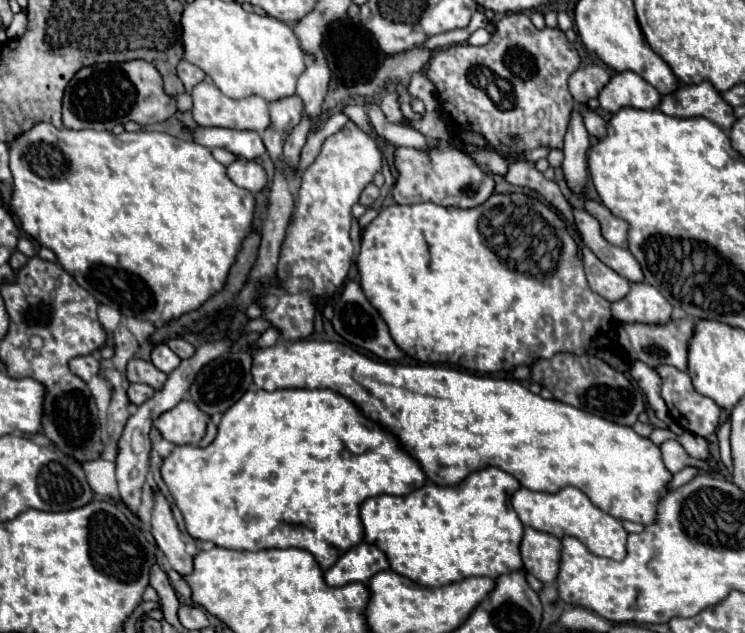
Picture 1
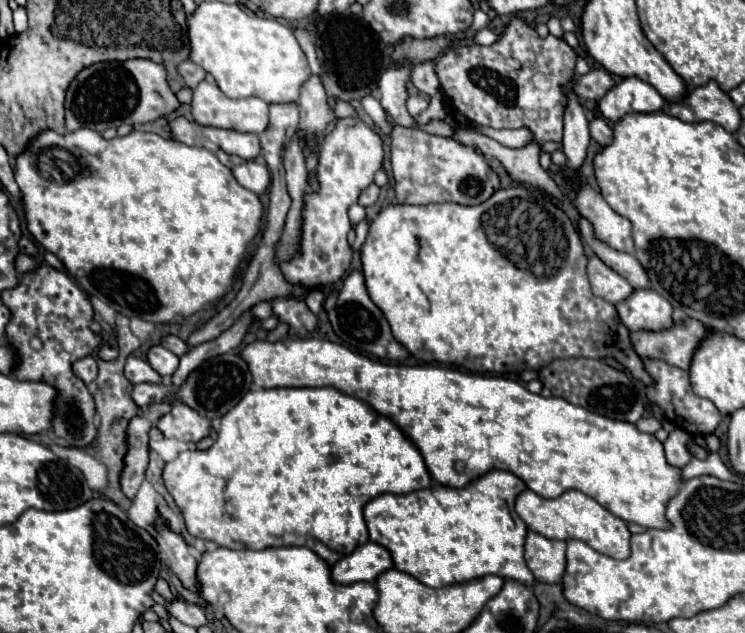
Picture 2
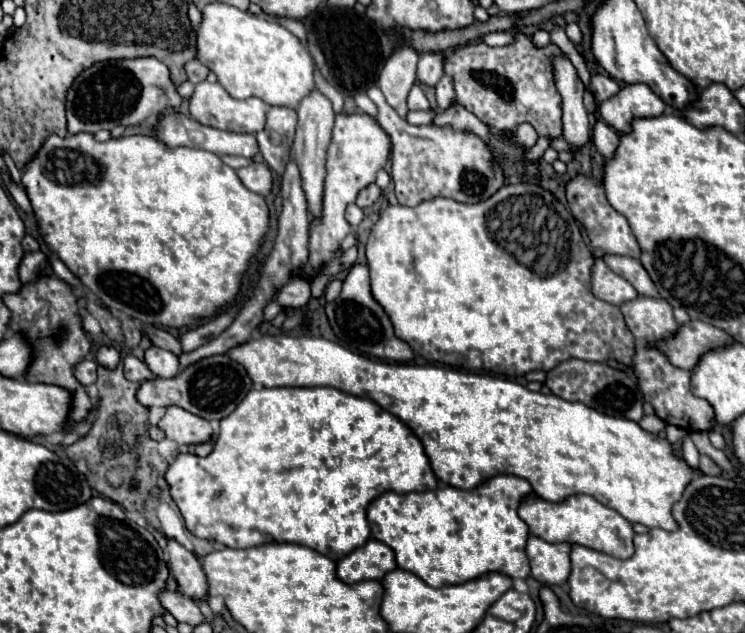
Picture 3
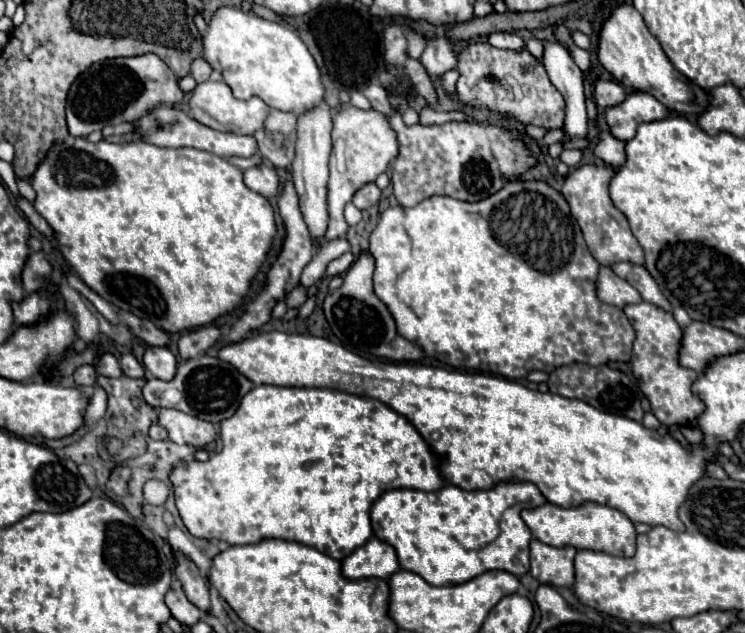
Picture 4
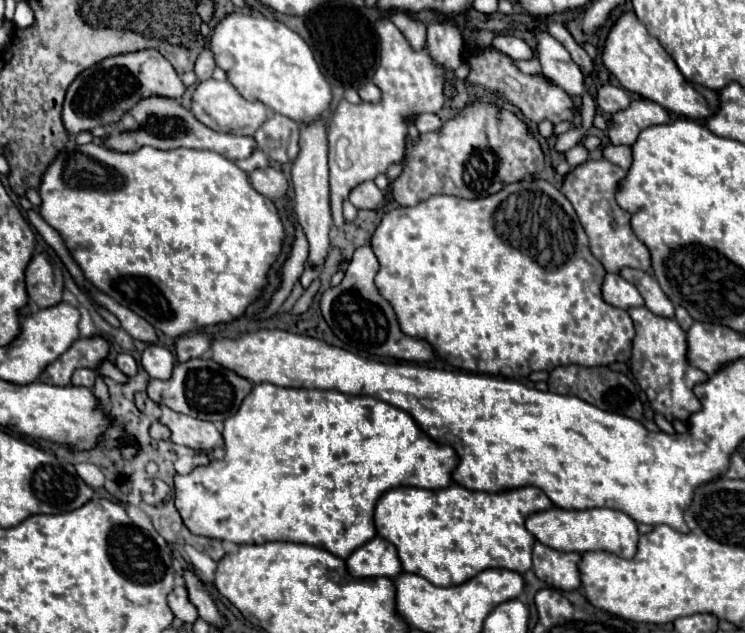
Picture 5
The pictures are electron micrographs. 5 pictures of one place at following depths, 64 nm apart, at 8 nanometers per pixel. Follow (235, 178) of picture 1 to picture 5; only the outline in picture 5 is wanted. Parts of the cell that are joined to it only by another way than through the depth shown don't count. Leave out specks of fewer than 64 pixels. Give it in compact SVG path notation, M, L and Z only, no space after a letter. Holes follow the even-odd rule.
M264 168L264 170L254 170L250 174L250 182L260 192L262 196L268 196L272 200L284 198L288 192L288 180L278 168Z

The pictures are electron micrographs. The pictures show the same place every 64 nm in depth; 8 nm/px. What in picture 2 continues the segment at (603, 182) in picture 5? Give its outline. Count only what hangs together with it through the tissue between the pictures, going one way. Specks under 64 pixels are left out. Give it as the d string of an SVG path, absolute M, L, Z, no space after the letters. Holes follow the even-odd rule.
M582 186L574 196L574 206L578 208L580 216L592 224L594 236L600 242L608 244L614 250L634 254L630 222L624 216L616 214L606 204L606 200L602 198L602 194L598 190L594 190L590 186Z

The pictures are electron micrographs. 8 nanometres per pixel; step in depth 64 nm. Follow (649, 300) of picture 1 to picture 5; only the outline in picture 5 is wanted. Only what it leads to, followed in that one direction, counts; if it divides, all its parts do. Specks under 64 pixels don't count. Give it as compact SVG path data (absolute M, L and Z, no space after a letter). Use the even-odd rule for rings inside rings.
M646 306L630 308L628 314L634 320L634 330L636 330L632 358L630 358L632 376L646 392L650 406L656 412L664 414L666 420L676 418L686 422L688 416L700 410L700 402L692 392L694 386L708 380L706 372L700 372L698 368L692 368L692 364L688 364L686 332L678 326L676 320L656 316Z

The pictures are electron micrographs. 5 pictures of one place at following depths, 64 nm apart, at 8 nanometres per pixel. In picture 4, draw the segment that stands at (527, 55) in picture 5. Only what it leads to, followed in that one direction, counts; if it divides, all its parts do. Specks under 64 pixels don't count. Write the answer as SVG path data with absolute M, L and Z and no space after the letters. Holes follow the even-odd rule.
M494 32L488 36L488 42L496 48L504 48L504 50L514 50L514 52L520 52L524 50L524 40L514 34L514 32Z

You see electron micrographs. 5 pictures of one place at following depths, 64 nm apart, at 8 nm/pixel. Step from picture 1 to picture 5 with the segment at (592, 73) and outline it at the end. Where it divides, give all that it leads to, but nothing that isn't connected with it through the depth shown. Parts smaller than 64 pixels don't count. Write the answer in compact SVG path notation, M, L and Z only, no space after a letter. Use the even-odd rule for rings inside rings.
M606 84L606 86L602 86L602 88L598 90L596 102L598 102L598 106L600 106L606 114L616 114L616 112L628 108L628 104L630 104L630 94L628 94L626 90L622 90L622 88L616 88L616 86Z

